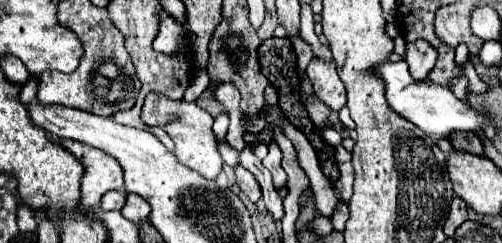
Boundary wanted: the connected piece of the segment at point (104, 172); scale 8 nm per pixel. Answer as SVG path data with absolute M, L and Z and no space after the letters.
M57 140L57 144L63 144L63 148L71 152L85 168L85 174L81 178L79 208L97 206L105 192L123 190L123 170L103 150L79 144L75 140Z

